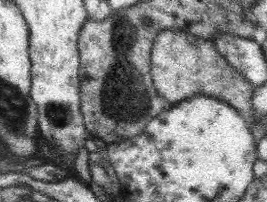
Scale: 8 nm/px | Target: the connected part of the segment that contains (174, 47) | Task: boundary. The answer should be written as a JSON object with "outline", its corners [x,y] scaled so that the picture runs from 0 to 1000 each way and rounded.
{"outline":[[[663,139],[603,149],[573,198],[558,257],[558,366],[596,475],[637,515],[663,515],[715,475],[775,475],[858,515],[918,604],[940,609],[940,426],[798,228],[794,203],[730,188]]]}

